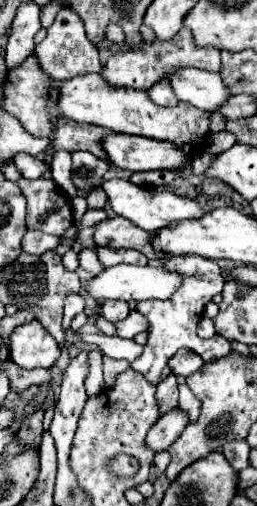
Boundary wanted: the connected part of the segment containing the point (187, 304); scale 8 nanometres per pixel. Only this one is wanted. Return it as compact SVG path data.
M198 255L170 257L164 261L164 267L168 267L168 271L180 271L182 275L188 275L188 279L184 279L184 287L180 287L180 291L176 291L176 295L172 295L172 299L168 299L168 301L140 301L136 307L144 317L148 317L150 329L148 329L148 343L144 347L144 353L136 361L132 361L130 367L132 367L132 371L144 375L152 385L160 383L162 369L166 367L168 359L178 349L194 351L196 355L202 357L204 363L212 363L212 361L232 353L232 345L221 335L216 334L208 341L200 339L196 335L196 323L200 321L206 303L212 301L214 295L222 293L222 287L224 287L224 279L220 279L222 269L212 259L198 257Z

